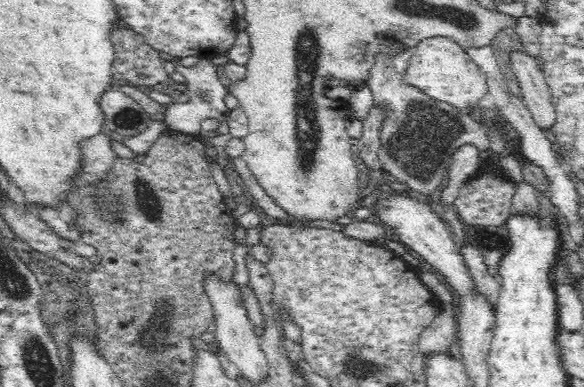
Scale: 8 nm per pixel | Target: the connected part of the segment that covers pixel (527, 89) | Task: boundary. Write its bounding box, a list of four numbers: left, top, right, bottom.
[510,50,556,129]

